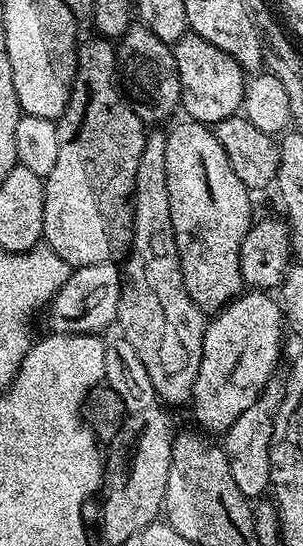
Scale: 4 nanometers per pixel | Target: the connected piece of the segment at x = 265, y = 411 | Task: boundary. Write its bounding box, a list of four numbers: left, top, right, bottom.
[223,376,285,500]

